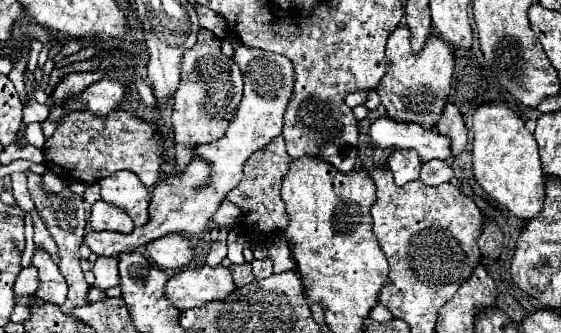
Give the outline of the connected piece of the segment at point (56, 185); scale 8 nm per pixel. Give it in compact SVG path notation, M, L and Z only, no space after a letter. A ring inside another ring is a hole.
M45 172L43 174L43 188L47 192L51 192L51 194L57 194L57 192L61 192L65 188L65 182L59 176L55 176L53 172Z

